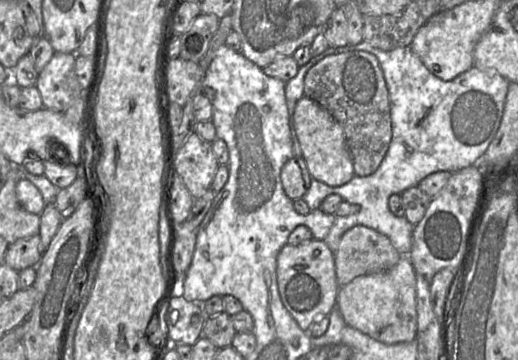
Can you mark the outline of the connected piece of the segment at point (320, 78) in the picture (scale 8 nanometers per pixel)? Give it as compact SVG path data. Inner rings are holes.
M348 51L324 57L307 72L304 95L319 103L342 126L355 175L373 174L392 138L389 92L376 56L366 51Z

